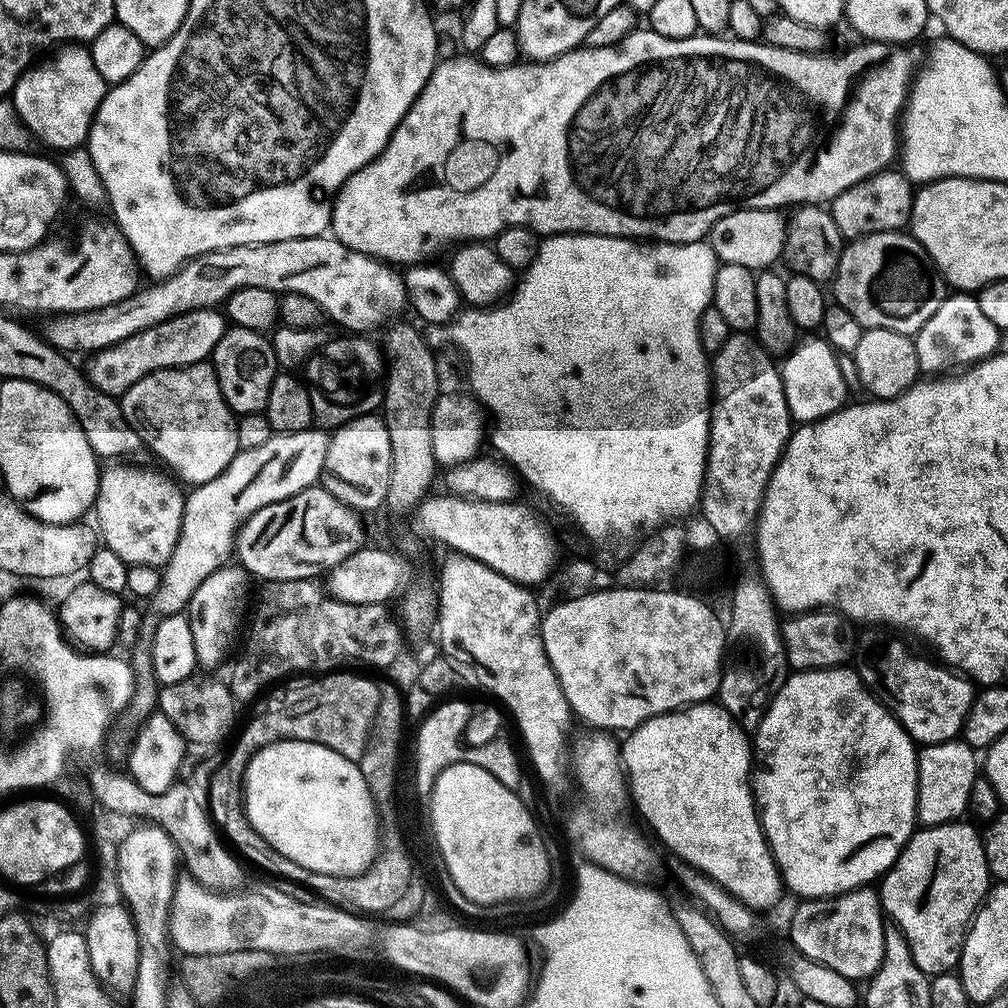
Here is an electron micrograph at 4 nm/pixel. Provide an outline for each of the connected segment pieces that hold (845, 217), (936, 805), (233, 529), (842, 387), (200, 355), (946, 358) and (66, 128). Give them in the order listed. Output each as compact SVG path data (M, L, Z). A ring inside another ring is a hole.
M877 171L867 180L859 180L852 188L830 201L830 211L841 236L859 238L875 232L895 232L903 229L912 219L914 184L899 171Z
M960 738L919 749L916 757L916 819L921 825L950 824L967 813L970 786L978 779L976 756L974 749Z
M262 466L236 494L232 494L232 472L224 471L218 478L210 478L210 482L197 484L187 493L178 542L160 574L157 592L161 597L156 594L150 597L161 611L175 608L178 613L183 613L189 607L195 591L202 586L203 580L233 559L240 528L256 511L271 504L268 500L256 500L256 494L252 492L252 482L260 476Z
M822 338L801 341L783 359L780 373L787 406L791 417L797 423L820 420L832 412L839 411L847 403L850 393L840 372L837 353L832 345Z
M199 308L103 348L89 359L92 361L86 369L87 380L97 391L119 398L130 386L134 386L134 382L152 372L160 372L164 368L185 368L187 364L207 361L226 330L225 317L221 313L220 317L218 313L216 308Z
M949 294L942 302L942 306L938 306L938 310L934 310L930 322L926 322L926 326L922 326L914 337L920 371L924 374L948 374L953 370L978 364L981 360L988 359L989 356L997 355L998 349L1001 347L1001 345L999 346L1000 336L1002 336L1001 329L996 328L994 322L990 322L990 318L986 318L986 314L982 314L982 306L978 306L975 295Z
M60 46L52 54L53 56L49 60L41 59L39 62L33 63L27 72L20 75L20 80L10 93L10 100L16 103L15 115L19 117L23 127L31 135L33 132L38 139L45 140L52 148L76 148L79 144L81 147L88 139L88 131L92 128L92 119L101 101L104 100L108 86L98 74L98 70L93 64L91 51L87 47Z

